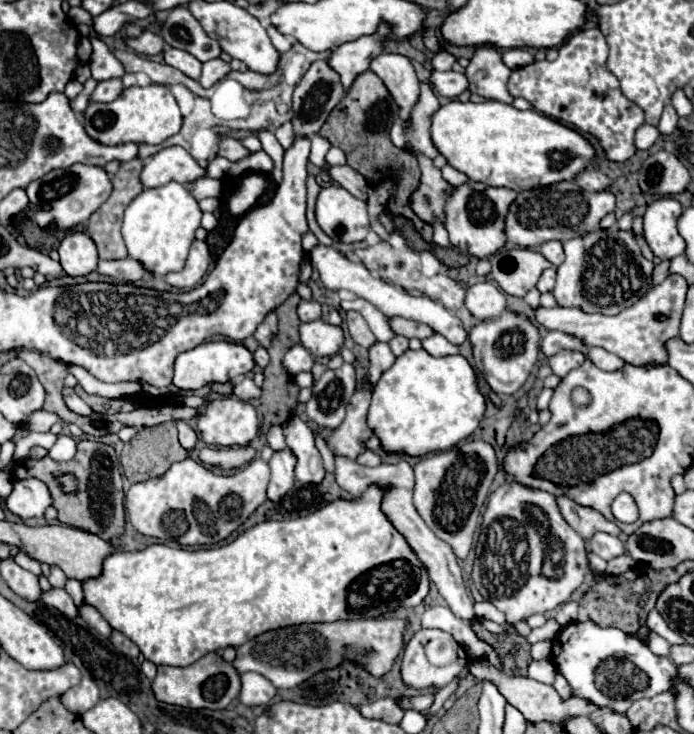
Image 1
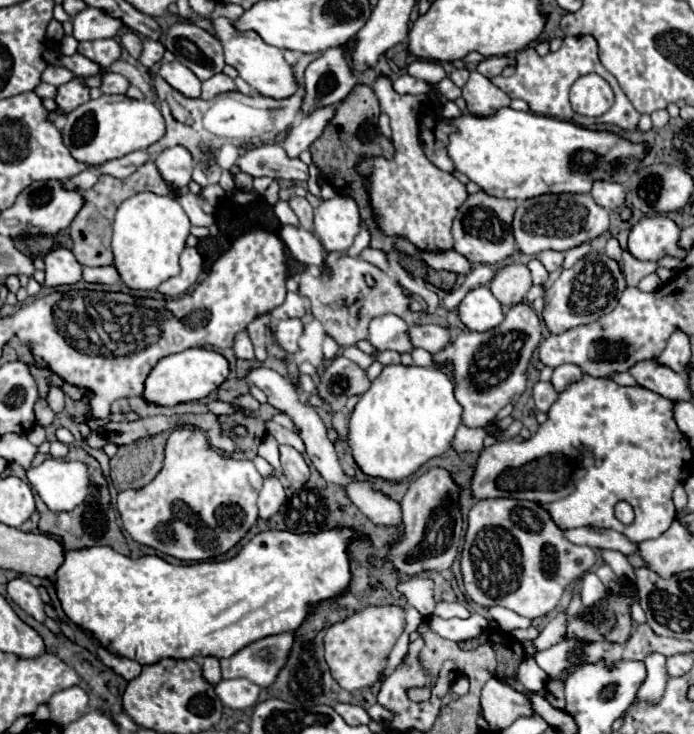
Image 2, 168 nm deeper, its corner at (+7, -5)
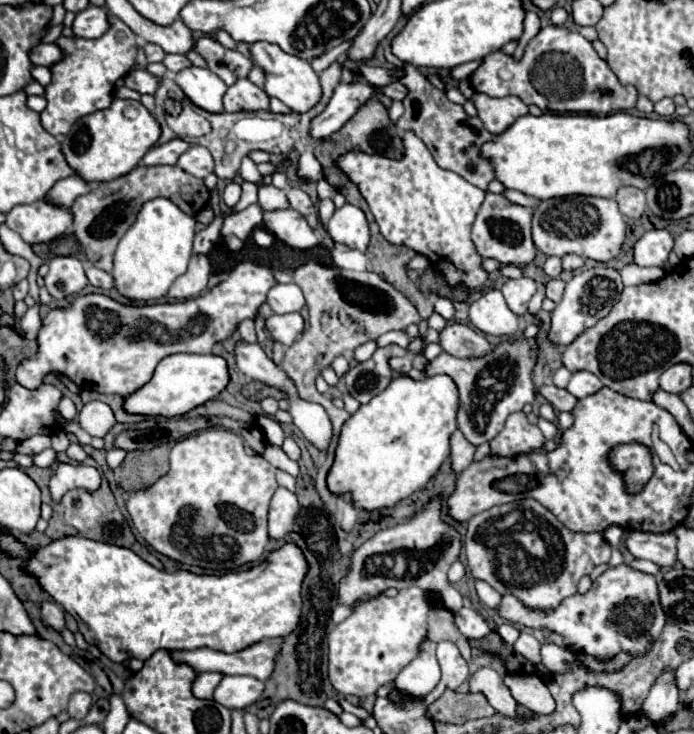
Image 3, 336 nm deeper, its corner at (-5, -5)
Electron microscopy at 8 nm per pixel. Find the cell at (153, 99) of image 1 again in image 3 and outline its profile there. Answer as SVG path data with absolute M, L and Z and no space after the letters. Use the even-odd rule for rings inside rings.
M114 99L108 109L84 115L74 123L70 133L62 141L62 153L70 169L76 175L80 175L86 183L112 181L138 167L144 153L158 141L158 137L160 137L160 125L140 101ZM126 107L136 109L134 117L128 117L124 113Z

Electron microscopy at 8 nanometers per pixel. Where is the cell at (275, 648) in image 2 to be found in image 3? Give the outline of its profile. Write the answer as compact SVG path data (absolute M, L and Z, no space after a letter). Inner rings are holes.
M258 641L236 653L202 647L192 651L170 651L170 655L176 663L190 665L198 673L210 671L222 675L250 675L266 681L272 673L276 651L280 651L280 641Z

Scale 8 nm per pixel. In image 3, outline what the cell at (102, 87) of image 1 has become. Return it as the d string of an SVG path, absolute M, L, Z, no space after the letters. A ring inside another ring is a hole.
M134 69L130 71L126 77L124 77L124 83L126 87L138 91L138 93L148 93L148 95L154 95L158 85L160 85L160 77L144 71L144 69Z

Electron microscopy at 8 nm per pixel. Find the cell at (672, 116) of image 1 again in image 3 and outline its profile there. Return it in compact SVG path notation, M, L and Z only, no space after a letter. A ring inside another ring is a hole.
M664 97L654 103L654 111L662 117L670 117L670 115L674 115L674 101L670 97Z

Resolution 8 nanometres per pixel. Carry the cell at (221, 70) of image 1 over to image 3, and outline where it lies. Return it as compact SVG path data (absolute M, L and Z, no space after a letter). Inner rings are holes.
M238 79L232 87L228 87L224 95L224 109L228 113L236 111L268 111L270 109L270 97L262 87L256 87L248 79Z

